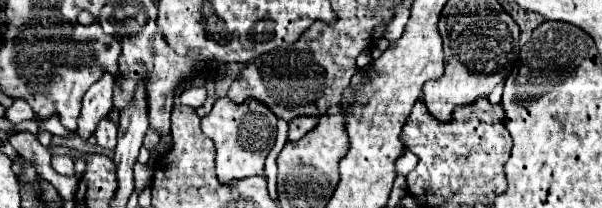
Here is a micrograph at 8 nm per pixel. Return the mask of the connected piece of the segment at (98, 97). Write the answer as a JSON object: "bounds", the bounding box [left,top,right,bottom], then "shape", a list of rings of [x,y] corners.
{"bounds":[76,71,114,139],"shape":[[[104,71],[104,75],[86,91],[76,129],[82,139],[88,139],[94,133],[98,119],[102,119],[102,115],[106,115],[112,109],[112,87],[114,79],[108,71]]]}

